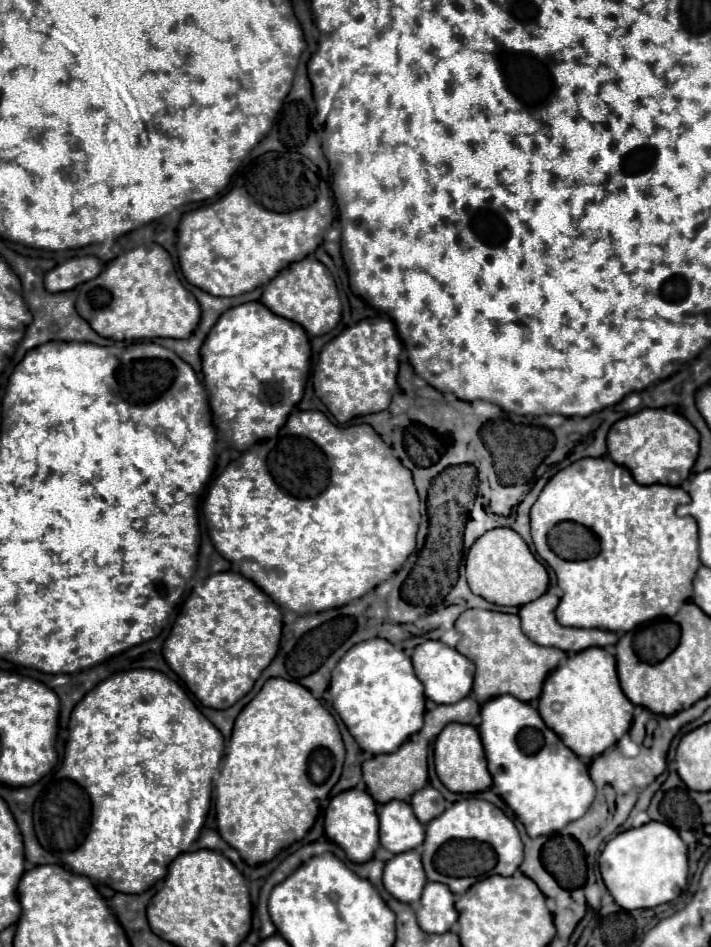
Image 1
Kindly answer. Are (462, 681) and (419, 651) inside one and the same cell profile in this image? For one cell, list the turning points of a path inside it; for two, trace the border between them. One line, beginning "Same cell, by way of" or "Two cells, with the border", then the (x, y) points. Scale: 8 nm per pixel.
Same cell, by way of (452, 678)

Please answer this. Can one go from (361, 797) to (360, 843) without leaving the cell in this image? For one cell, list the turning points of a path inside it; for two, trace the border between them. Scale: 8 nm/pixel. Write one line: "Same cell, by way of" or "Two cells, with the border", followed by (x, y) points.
Same cell, by way of (355, 818), (373, 829)

